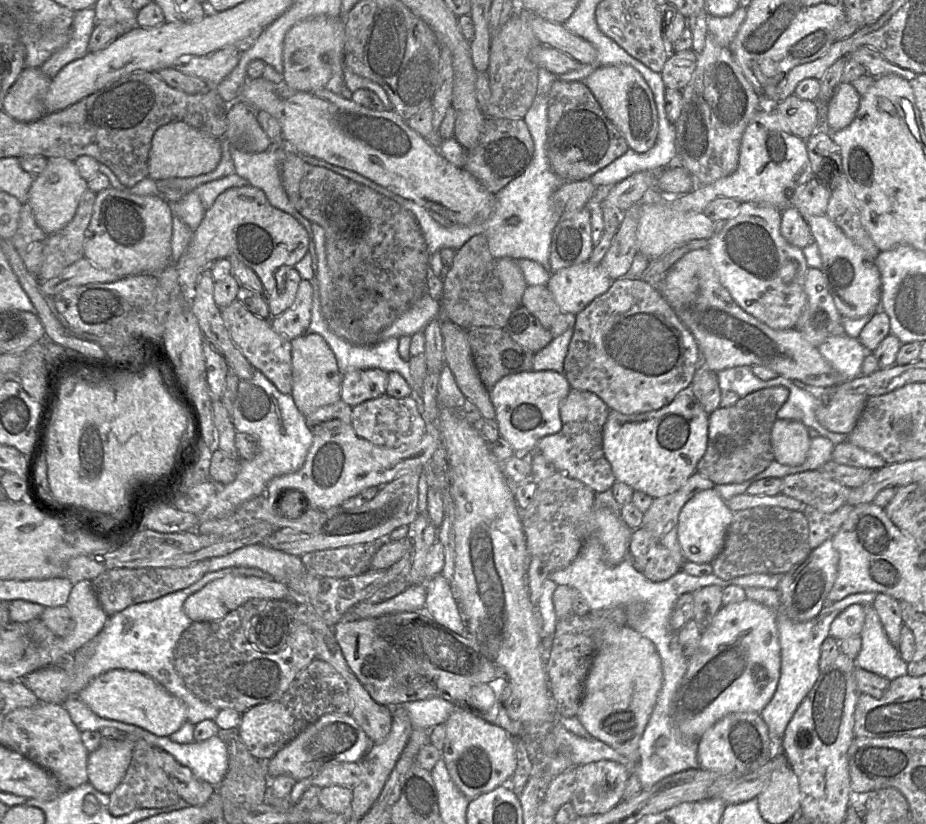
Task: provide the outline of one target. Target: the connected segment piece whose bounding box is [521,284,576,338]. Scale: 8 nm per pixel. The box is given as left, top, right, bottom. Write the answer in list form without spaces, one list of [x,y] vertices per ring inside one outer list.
[[[546,284],[528,285],[521,304],[540,320],[554,338],[574,329],[576,314],[561,310]]]

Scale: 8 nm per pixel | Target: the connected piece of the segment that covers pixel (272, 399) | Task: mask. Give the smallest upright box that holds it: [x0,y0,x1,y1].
[197,370,313,524]

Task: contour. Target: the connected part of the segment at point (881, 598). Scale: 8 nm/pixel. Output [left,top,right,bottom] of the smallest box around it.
[872,593,903,648]

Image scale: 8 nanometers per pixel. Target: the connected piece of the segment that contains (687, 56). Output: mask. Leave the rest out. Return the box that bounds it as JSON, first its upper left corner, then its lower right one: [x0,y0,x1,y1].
[661,50,698,91]

